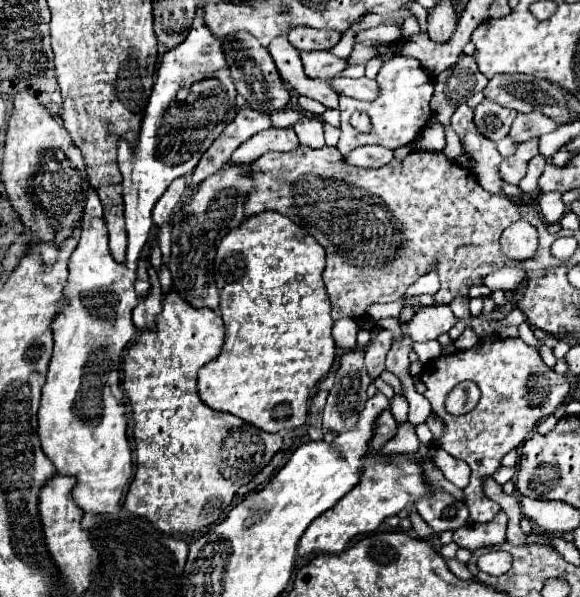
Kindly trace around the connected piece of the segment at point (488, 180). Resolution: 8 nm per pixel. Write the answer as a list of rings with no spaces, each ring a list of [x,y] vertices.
[[[458,105],[458,109],[454,111],[454,131],[458,133],[466,153],[470,153],[476,161],[476,167],[472,171],[476,173],[480,185],[488,193],[502,193],[504,179],[498,169],[502,157],[496,151],[496,145],[490,139],[482,137],[482,133],[478,133],[472,121],[472,109],[468,105]]]

